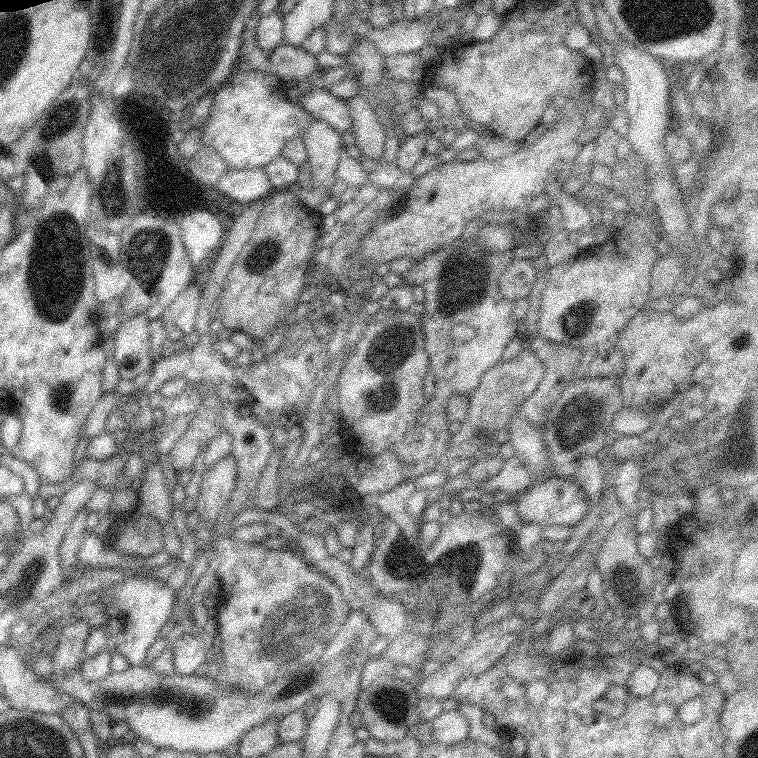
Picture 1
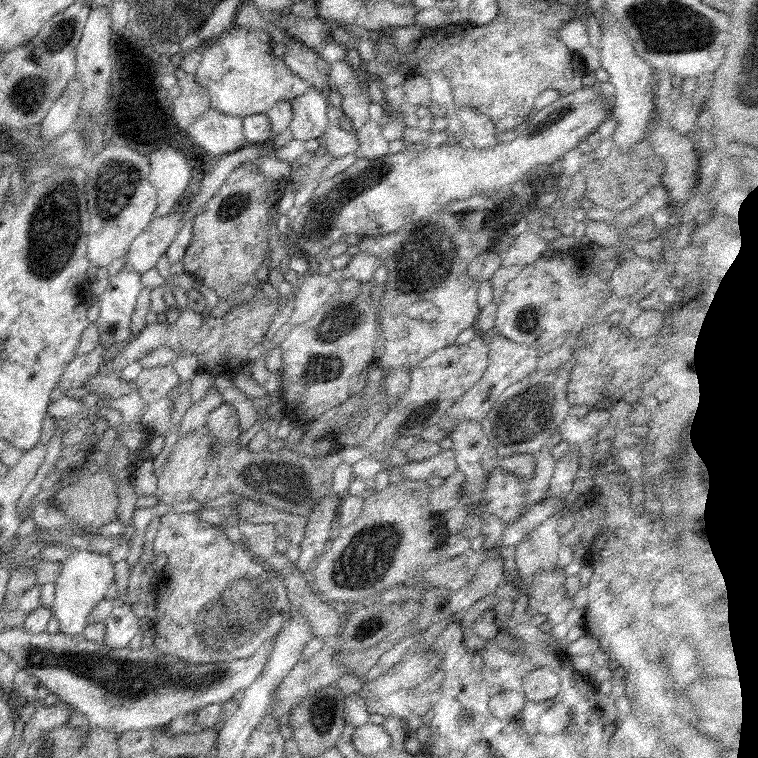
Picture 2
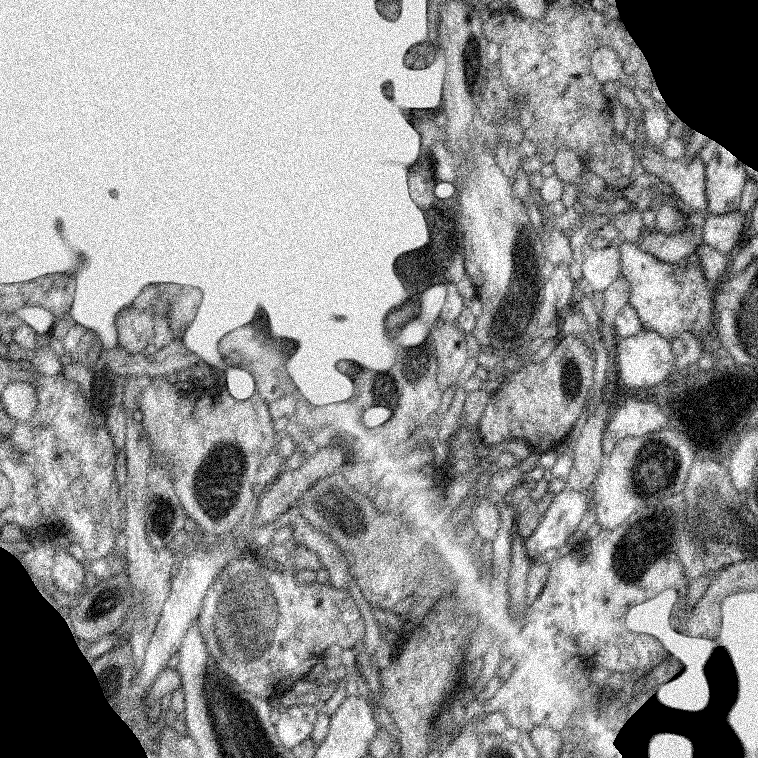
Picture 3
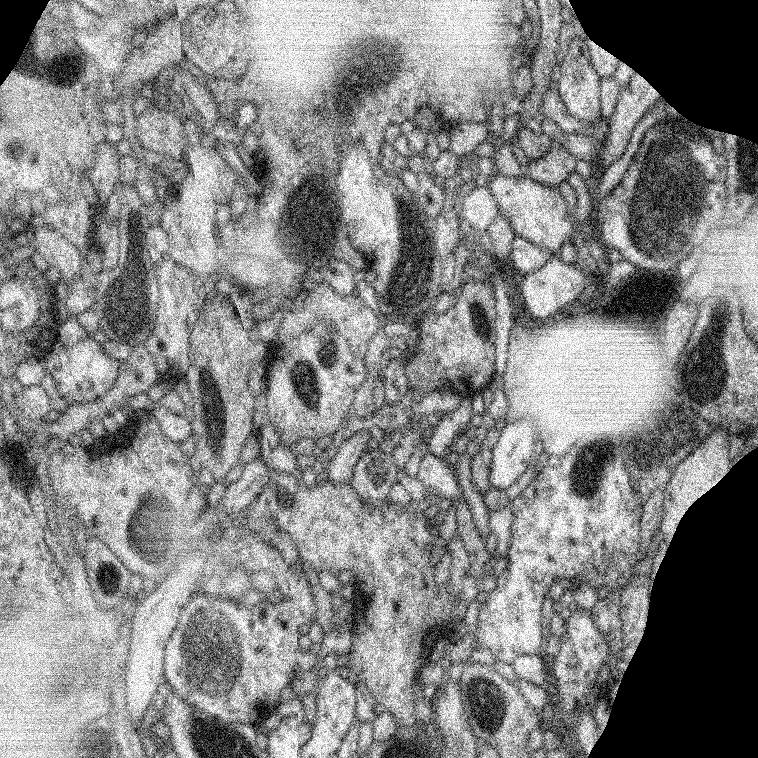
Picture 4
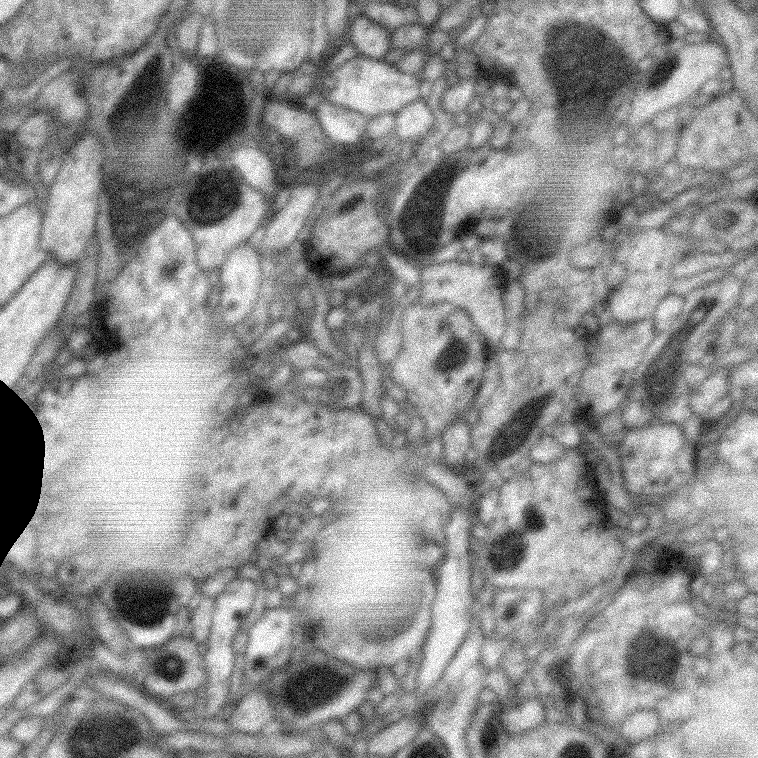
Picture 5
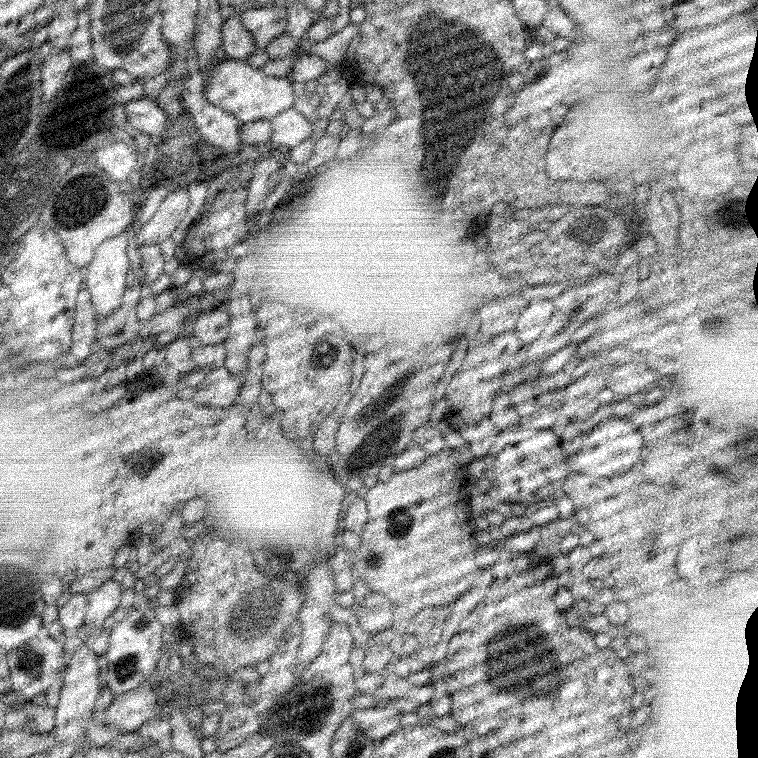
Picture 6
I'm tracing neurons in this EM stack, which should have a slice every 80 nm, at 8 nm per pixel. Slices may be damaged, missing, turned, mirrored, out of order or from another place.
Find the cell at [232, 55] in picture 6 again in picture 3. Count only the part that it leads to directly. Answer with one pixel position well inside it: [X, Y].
[672, 250]

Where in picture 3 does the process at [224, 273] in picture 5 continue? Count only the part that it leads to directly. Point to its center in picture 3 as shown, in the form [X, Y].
[562, 519]

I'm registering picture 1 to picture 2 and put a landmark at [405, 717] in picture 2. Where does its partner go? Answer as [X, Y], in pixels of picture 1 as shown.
[478, 700]

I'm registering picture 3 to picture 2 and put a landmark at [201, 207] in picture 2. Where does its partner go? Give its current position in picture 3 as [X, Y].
[587, 406]

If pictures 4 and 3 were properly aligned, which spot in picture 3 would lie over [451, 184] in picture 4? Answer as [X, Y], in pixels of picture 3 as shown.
[577, 239]

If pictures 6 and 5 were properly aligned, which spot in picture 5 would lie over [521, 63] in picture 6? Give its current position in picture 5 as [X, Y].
[649, 57]

